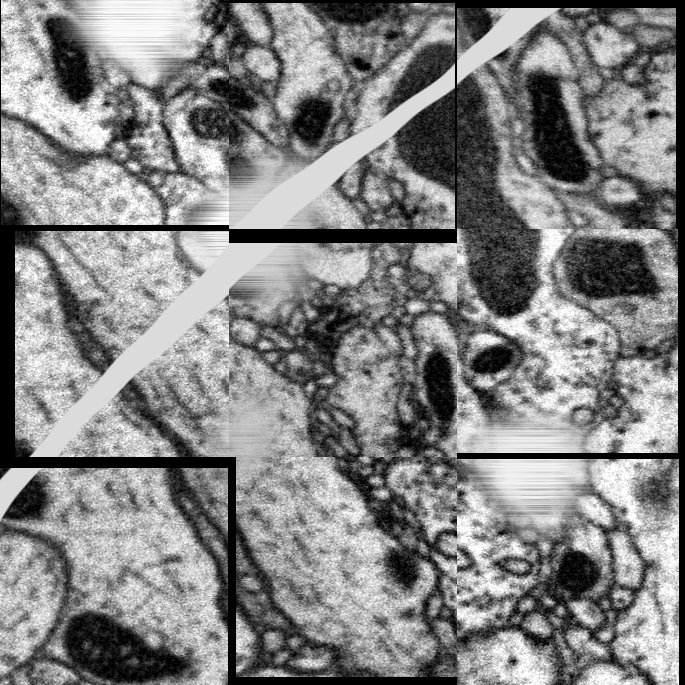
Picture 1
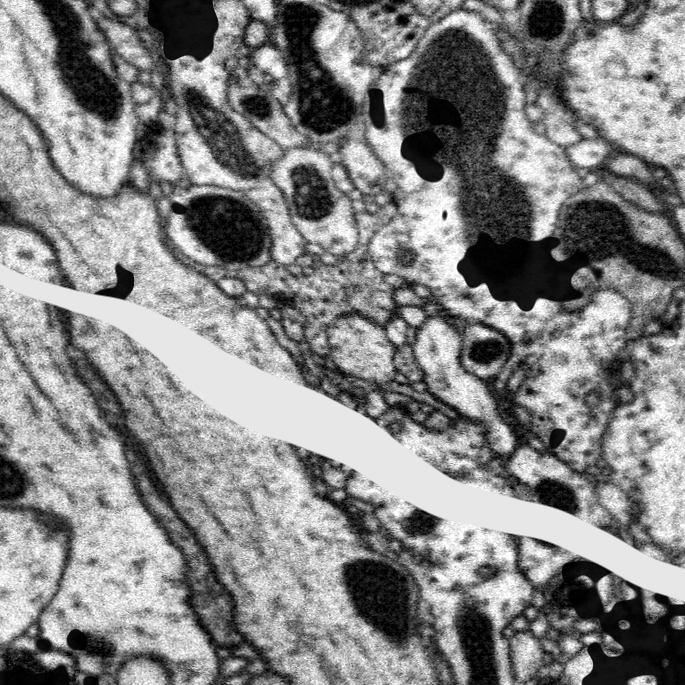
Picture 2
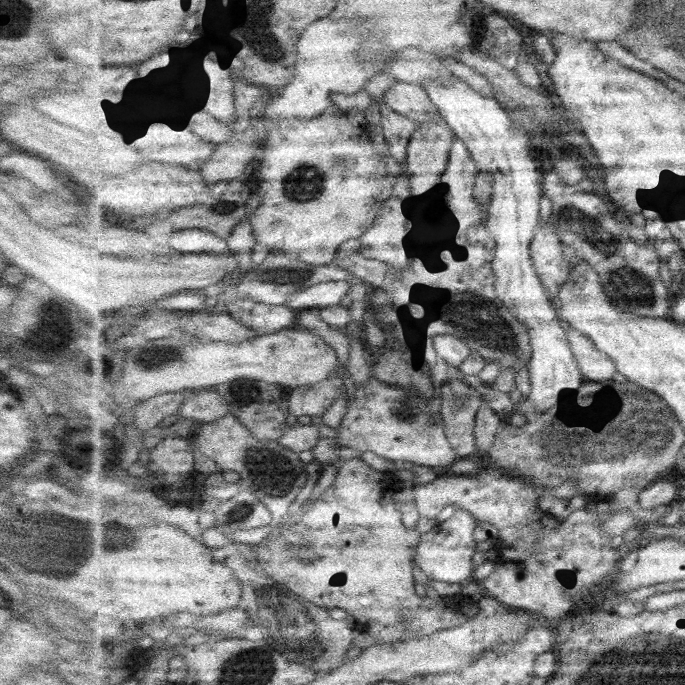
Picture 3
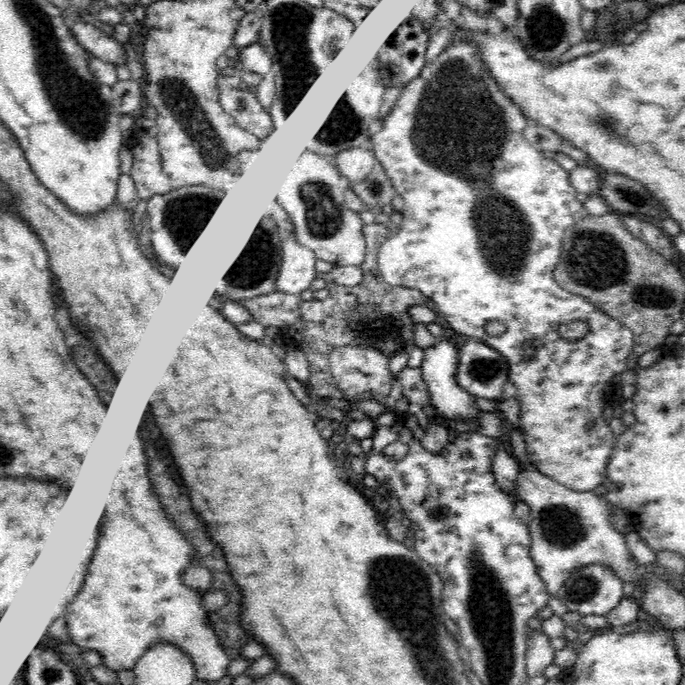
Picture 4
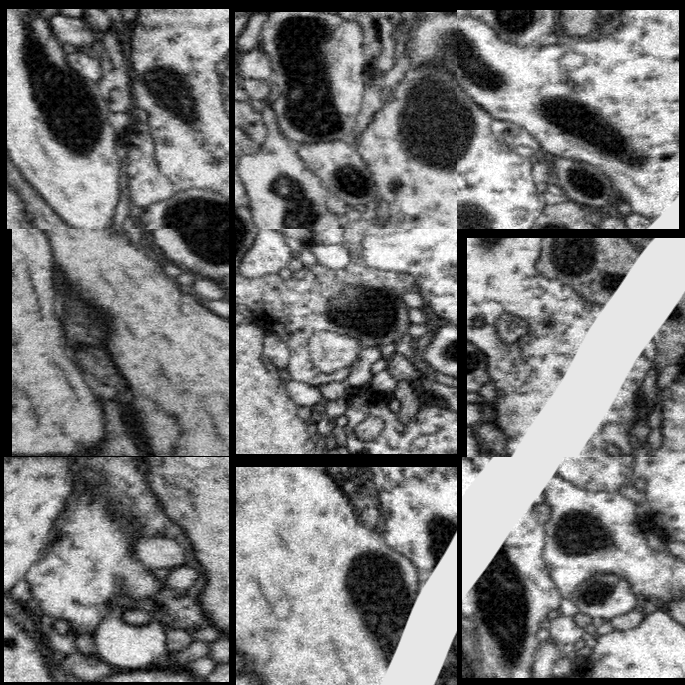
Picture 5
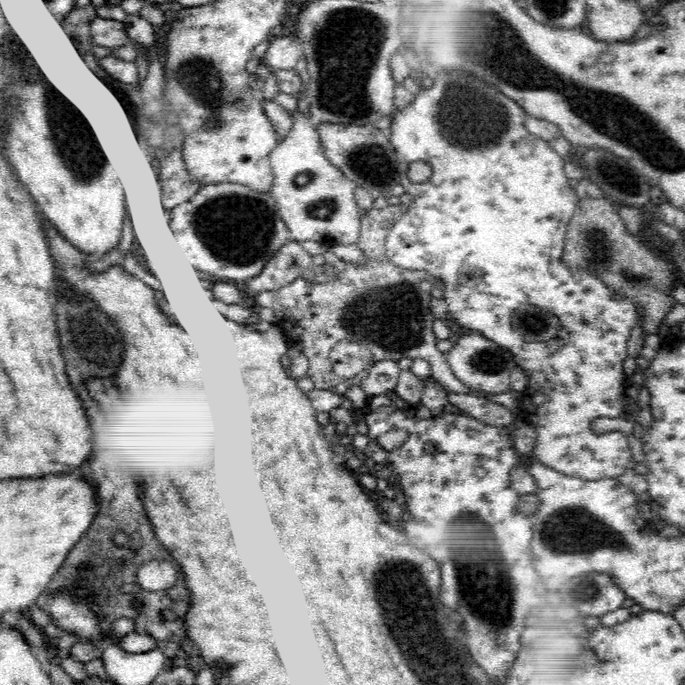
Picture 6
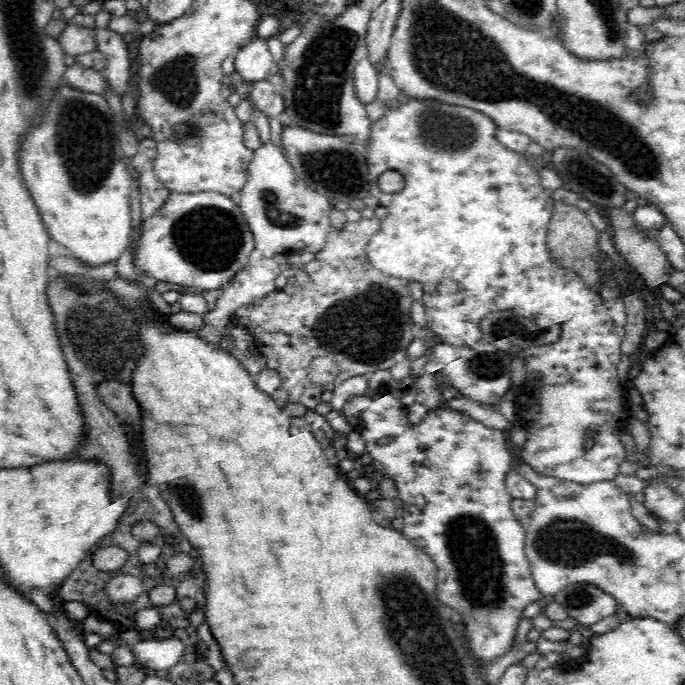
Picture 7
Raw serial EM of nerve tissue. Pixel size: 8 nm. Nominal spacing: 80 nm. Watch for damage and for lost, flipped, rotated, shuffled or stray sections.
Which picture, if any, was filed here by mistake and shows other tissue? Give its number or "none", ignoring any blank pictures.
3

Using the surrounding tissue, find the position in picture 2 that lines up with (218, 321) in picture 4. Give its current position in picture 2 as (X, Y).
(208, 293)

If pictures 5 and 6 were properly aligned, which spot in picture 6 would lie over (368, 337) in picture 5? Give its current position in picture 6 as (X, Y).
(391, 343)

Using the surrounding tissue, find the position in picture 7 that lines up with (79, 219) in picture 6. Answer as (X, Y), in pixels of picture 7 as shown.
(80, 218)

